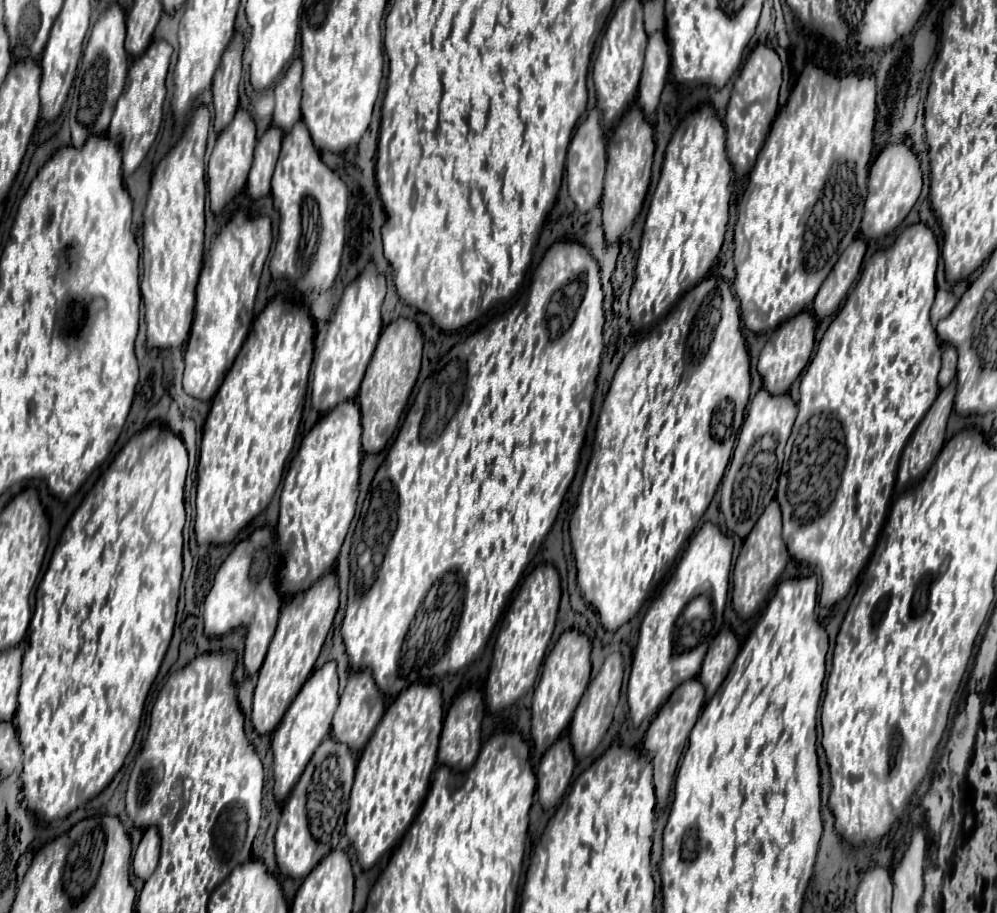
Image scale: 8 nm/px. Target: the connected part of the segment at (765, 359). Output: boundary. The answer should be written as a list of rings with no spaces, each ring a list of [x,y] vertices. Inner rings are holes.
[[[803,312],[799,314],[799,318],[791,318],[791,322],[785,322],[783,326],[779,326],[779,330],[771,334],[771,338],[767,340],[759,356],[757,370],[763,378],[763,388],[773,396],[787,394],[791,384],[799,378],[803,368],[807,366],[813,346],[815,346],[815,318],[811,314]]]

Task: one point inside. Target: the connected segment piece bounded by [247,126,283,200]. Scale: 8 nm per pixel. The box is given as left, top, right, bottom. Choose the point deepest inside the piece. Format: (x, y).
(267, 151)

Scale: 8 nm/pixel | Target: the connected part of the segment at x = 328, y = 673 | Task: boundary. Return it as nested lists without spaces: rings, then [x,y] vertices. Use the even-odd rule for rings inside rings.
[[[327,662],[323,668],[315,670],[311,678],[303,684],[301,692],[289,706],[287,714],[283,716],[281,724],[273,732],[271,738],[271,750],[273,750],[273,794],[279,804],[287,800],[293,786],[299,782],[305,766],[309,764],[313,752],[317,746],[329,736],[331,732],[331,720],[335,714],[335,708],[339,704],[339,680],[337,680],[337,664]]]

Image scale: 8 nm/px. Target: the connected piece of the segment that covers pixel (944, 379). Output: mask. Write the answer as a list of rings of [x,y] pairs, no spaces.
[[[945,346],[943,366],[941,366],[941,372],[939,372],[939,386],[945,388],[955,378],[955,372],[957,372],[957,352],[955,352],[953,346]]]

